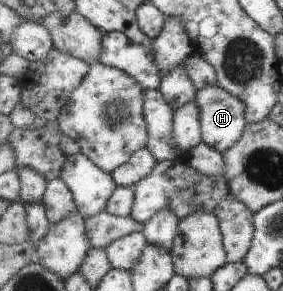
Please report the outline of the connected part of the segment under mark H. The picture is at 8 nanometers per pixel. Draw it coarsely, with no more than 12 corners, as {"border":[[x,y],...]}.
{"border":[[219,85],[198,90],[204,142],[222,153],[248,127],[248,104]]}

